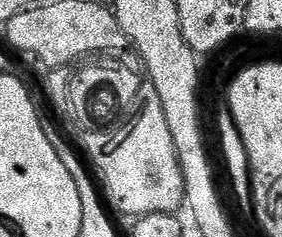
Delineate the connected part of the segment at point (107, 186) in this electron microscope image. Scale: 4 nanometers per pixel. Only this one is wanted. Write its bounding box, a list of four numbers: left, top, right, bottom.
[89,95,185,217]

